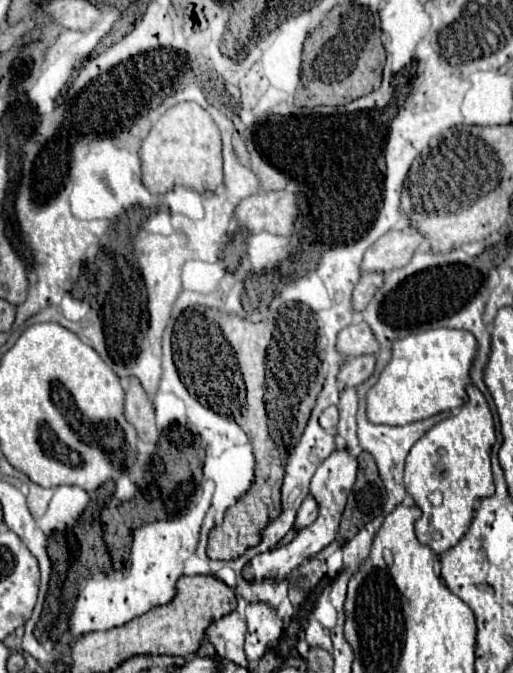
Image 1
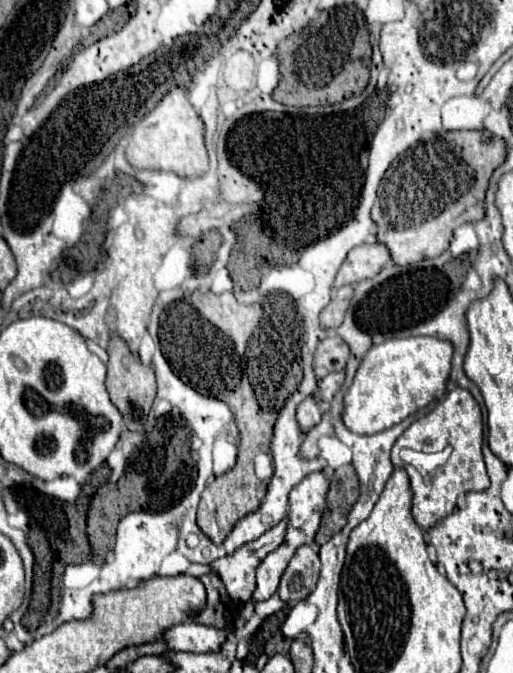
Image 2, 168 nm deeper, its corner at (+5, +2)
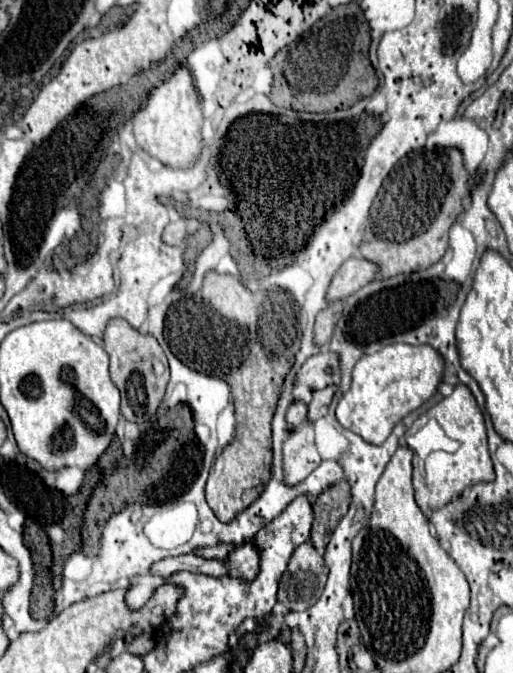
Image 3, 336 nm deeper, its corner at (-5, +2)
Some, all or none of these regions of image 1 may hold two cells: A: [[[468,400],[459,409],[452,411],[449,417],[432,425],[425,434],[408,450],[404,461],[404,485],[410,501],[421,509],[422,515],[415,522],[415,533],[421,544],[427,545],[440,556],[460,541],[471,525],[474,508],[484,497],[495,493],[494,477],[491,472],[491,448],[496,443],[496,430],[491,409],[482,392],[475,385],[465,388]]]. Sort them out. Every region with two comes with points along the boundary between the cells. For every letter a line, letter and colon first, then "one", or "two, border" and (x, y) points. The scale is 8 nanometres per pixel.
A: one

